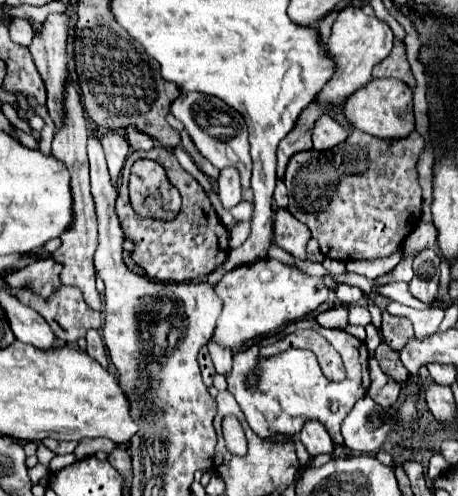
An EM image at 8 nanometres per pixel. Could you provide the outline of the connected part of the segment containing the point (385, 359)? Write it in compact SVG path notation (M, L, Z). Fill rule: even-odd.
M380 343L380 345L378 345L378 349L376 349L376 359L378 359L378 363L380 363L380 369L382 369L388 377L392 377L396 383L404 385L404 383L408 381L410 373L408 373L408 369L402 365L400 353L394 351L388 343Z

